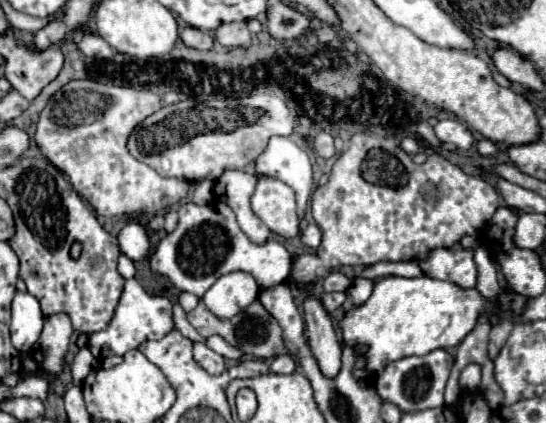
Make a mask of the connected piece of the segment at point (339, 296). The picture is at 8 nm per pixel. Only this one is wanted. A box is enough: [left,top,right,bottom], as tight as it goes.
[322,293,346,311]

